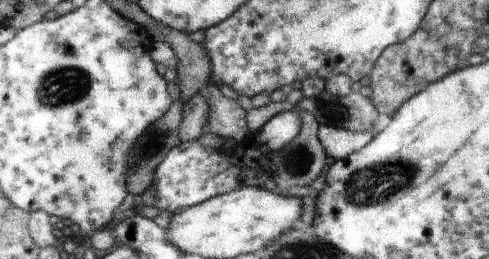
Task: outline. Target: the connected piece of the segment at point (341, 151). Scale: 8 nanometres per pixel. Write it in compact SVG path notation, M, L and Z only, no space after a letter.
M319 125L318 137L330 161L348 158L373 138L370 131L353 132L331 125Z

